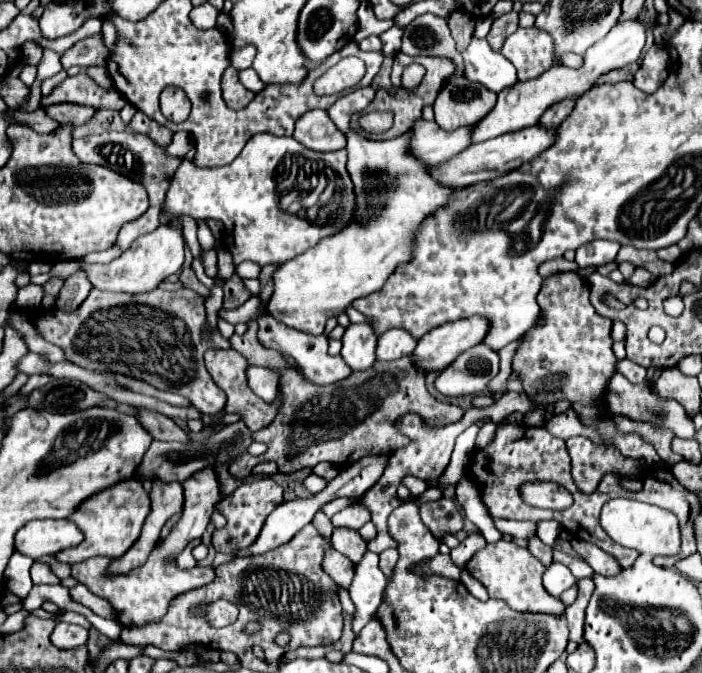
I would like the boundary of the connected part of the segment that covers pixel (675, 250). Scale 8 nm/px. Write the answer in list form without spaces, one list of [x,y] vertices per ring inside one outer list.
[[[672,245],[658,250],[657,255],[663,261],[674,263],[681,257],[682,252],[677,245]]]

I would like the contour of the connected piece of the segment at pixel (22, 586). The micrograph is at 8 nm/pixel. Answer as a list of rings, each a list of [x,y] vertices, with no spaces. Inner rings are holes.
[[[13,552],[13,556],[9,558],[9,564],[5,568],[5,582],[7,588],[17,594],[19,598],[25,598],[33,586],[31,578],[29,578],[29,568],[31,568],[33,560],[23,556],[21,552]]]

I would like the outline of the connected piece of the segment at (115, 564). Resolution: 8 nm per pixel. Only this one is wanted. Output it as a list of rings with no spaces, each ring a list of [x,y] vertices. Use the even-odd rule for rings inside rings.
[[[153,482],[151,490],[151,512],[143,524],[141,536],[137,538],[135,546],[123,554],[123,558],[117,558],[109,564],[107,574],[127,574],[147,562],[147,556],[155,548],[159,540],[159,532],[165,526],[165,522],[183,510],[183,486],[179,482],[163,484],[163,482]]]

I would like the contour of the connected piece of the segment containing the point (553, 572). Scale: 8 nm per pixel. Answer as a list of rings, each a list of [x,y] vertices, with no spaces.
[[[553,562],[545,574],[543,574],[543,586],[551,596],[561,596],[567,588],[571,588],[577,582],[577,578],[571,574],[571,570],[559,562]]]

